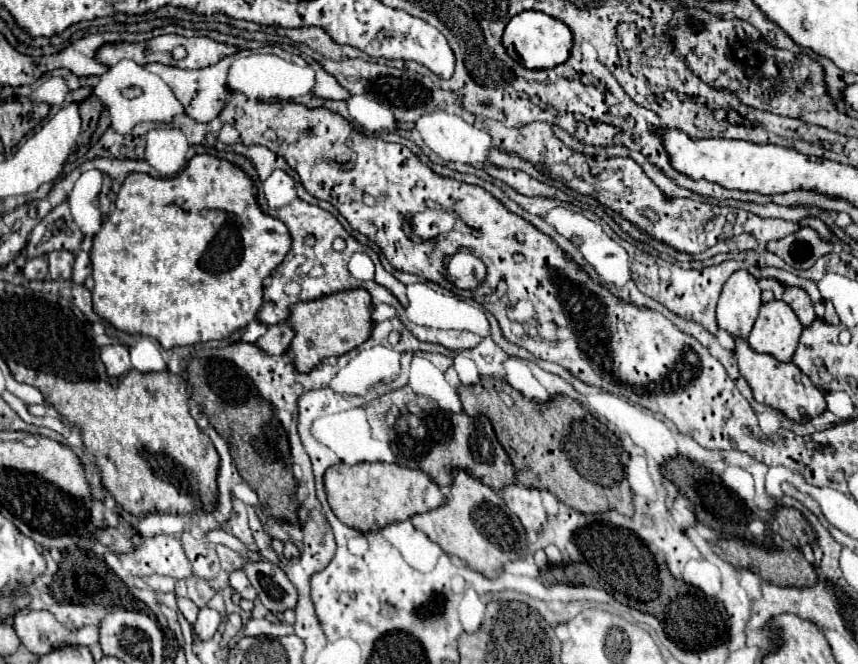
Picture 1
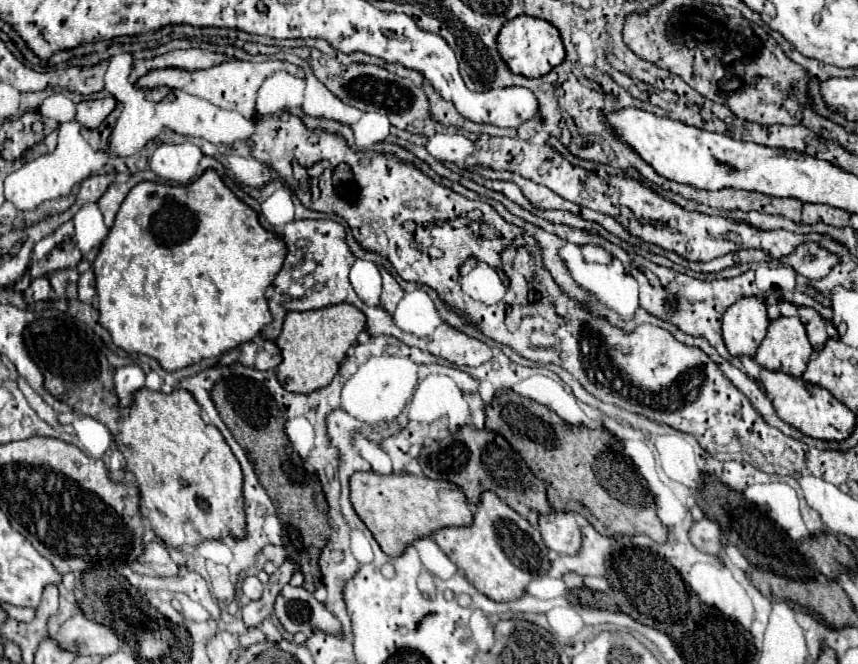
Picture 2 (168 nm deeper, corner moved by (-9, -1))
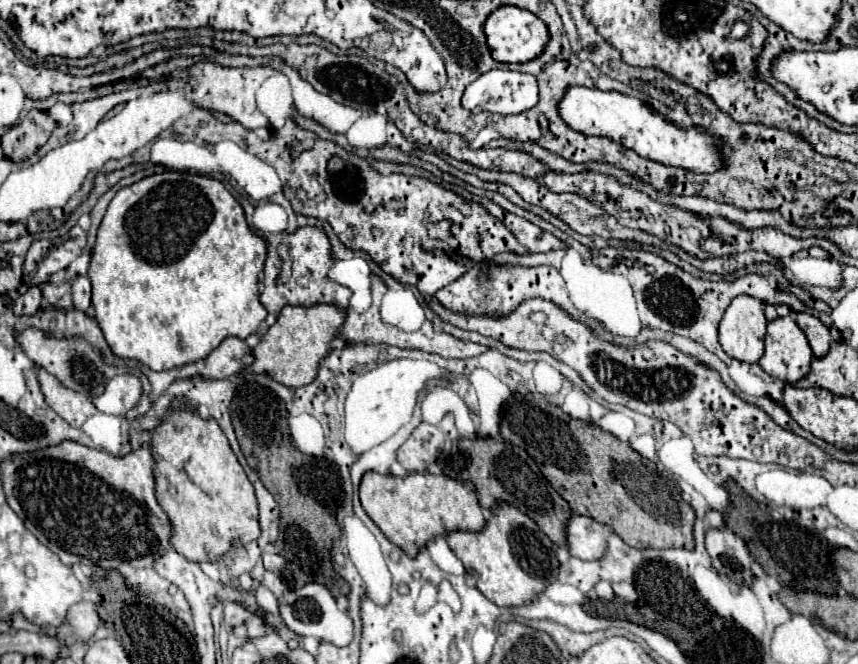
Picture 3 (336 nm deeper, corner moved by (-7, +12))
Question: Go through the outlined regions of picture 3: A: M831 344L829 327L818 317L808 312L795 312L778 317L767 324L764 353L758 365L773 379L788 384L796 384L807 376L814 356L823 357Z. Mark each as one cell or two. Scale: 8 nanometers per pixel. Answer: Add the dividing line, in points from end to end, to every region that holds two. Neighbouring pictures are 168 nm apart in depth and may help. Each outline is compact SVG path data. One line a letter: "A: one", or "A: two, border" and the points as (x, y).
A: two, border (794, 313), (795, 322), (804, 333), (807, 343), (815, 355)

